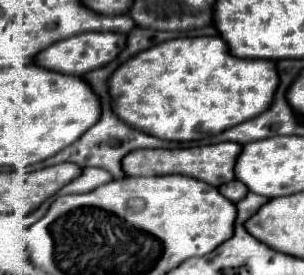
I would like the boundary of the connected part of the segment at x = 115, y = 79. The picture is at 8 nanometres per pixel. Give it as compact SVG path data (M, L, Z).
M220 37L170 39L130 57L108 79L118 119L166 141L198 141L254 119L270 107L276 87L272 61L232 57Z

